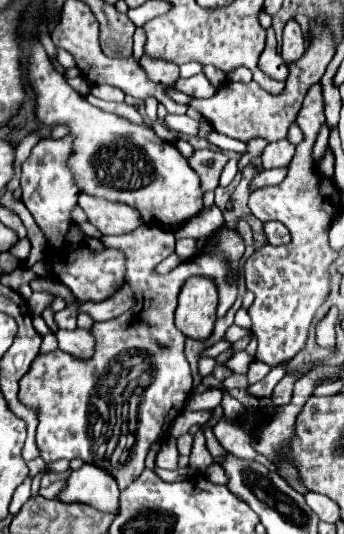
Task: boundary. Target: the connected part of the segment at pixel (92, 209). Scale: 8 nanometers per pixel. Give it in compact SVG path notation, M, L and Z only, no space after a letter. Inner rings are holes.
M81 194L79 206L85 210L87 220L101 234L125 234L141 226L141 218L137 218L137 210L129 208L127 204L107 202L107 200Z

